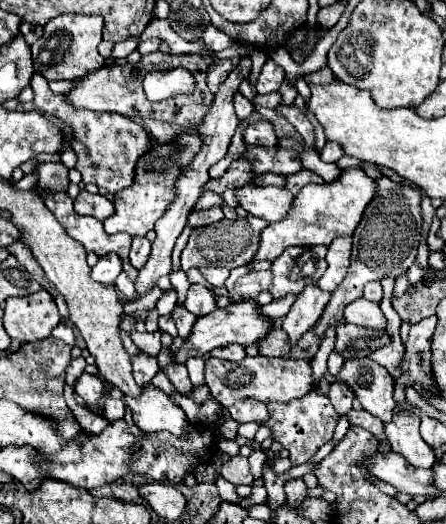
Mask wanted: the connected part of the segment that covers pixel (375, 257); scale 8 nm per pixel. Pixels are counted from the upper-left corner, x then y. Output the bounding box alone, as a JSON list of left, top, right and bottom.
[316,176,422,338]

